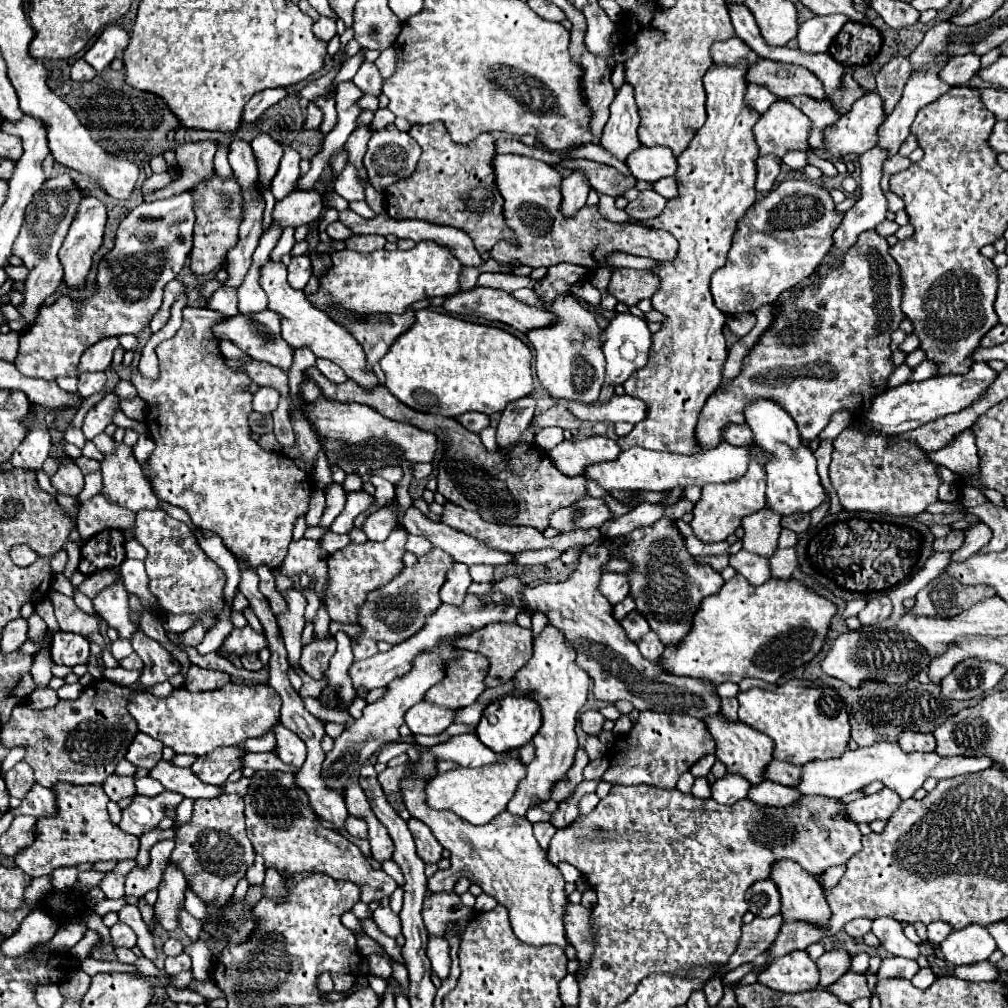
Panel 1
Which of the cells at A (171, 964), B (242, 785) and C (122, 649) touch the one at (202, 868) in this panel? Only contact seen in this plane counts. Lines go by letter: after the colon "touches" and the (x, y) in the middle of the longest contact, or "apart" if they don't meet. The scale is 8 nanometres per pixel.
A: apart
B: touches (234, 793)
C: apart

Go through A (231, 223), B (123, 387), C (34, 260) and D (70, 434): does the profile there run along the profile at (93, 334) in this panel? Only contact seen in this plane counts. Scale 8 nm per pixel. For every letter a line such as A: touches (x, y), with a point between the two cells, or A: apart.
A: touches (194, 221)
B: apart
C: touches (33, 322)
D: apart

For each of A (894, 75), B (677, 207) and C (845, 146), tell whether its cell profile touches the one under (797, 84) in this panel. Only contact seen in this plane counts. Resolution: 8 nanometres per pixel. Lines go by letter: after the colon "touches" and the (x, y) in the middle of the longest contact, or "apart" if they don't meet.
A: apart
B: touches (746, 73)
C: apart

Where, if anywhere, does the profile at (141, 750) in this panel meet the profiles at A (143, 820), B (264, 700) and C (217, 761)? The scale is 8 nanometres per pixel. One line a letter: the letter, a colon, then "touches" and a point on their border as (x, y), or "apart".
A: apart
B: touches (152, 736)
C: apart

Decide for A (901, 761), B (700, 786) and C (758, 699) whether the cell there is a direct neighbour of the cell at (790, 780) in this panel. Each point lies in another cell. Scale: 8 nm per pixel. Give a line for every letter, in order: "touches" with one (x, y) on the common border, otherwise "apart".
A: touches (801, 777)
B: apart
C: touches (788, 762)

